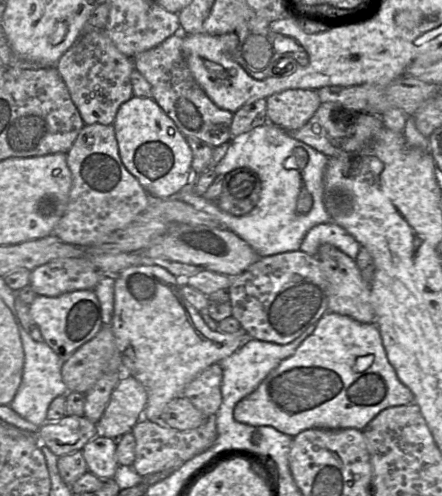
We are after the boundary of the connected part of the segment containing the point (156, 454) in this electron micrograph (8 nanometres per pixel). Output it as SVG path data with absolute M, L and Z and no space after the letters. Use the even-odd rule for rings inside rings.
M216 414L209 416L201 426L185 431L159 425L141 417L131 432L136 440L132 466L139 475L147 476L167 469L178 469L188 460L209 449L217 438Z

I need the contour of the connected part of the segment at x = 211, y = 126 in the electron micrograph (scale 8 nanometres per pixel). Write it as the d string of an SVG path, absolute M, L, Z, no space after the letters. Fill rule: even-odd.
M179 32L158 46L137 54L133 58L134 68L148 81L152 98L185 137L192 136L217 147L231 141L233 113L216 106L196 82L184 57L183 38L184 34Z

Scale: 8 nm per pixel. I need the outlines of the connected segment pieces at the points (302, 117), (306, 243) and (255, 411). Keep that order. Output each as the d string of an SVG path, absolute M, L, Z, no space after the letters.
M287 89L266 98L268 122L285 131L303 127L321 104L317 91Z
M328 222L312 227L304 236L300 249L316 256L319 247L325 243L334 245L354 260L362 247L343 227Z
M327 311L316 323L315 330L296 349L296 351L284 359L269 375L261 382L258 388L240 400L234 407L233 416L237 422L251 426L271 426L276 430L292 437L301 431L311 428L318 429L345 429L355 428L363 431L366 425L382 410L400 405L415 403L414 395L398 378L395 369L390 364L382 338L376 323L361 323L349 316Z

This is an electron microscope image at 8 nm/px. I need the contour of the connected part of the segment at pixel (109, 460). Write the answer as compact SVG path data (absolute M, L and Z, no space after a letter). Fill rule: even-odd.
M97 435L82 448L87 469L102 480L113 479L119 466L116 460L116 442L112 438Z

